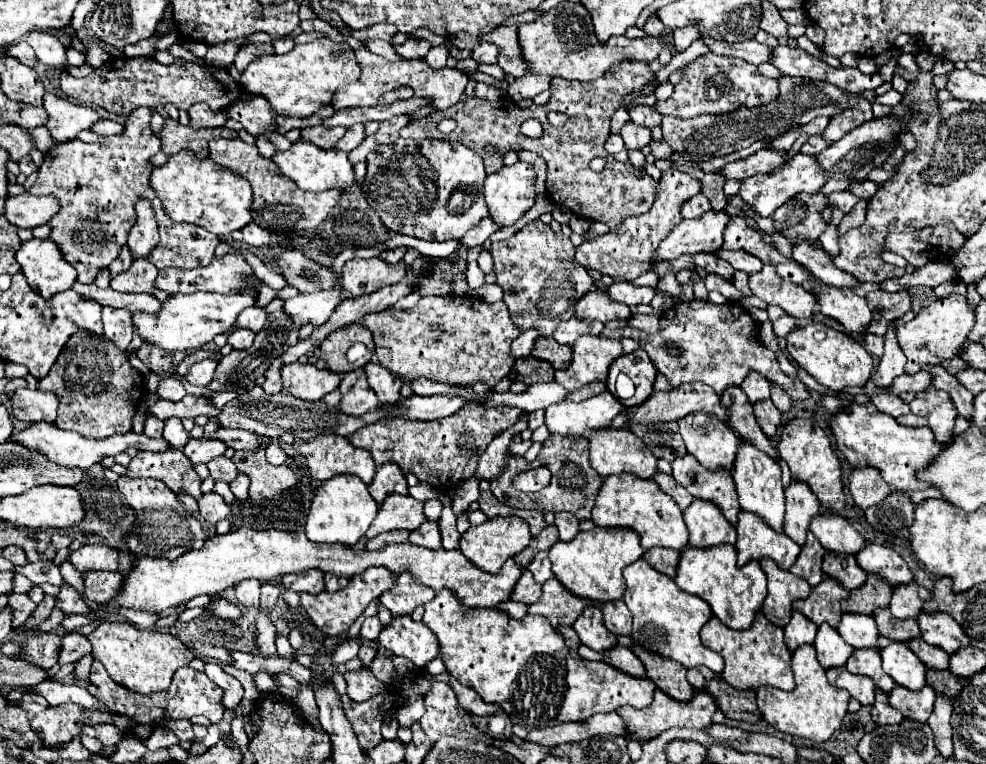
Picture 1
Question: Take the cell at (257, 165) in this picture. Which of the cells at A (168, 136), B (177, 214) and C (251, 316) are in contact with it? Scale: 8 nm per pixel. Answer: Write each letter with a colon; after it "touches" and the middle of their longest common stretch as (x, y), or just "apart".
A: touches (216, 138)
B: touches (238, 175)
C: apart

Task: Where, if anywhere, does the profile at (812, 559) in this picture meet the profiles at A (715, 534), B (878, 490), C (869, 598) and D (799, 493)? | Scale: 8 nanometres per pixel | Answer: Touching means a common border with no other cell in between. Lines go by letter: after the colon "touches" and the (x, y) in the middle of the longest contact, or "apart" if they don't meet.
A: apart
B: apart
C: apart
D: touches (805, 539)

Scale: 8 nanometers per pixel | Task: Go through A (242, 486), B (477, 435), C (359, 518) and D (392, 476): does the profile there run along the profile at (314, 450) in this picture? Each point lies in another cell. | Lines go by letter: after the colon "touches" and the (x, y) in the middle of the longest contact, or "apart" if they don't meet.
A: apart
B: touches (362, 449)
C: touches (344, 474)
D: touches (373, 477)

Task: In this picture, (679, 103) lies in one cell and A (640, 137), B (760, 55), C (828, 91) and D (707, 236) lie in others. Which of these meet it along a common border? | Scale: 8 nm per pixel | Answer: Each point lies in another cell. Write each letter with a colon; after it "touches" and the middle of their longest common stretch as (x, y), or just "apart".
A: apart
B: touches (735, 56)
C: touches (729, 111)
D: apart

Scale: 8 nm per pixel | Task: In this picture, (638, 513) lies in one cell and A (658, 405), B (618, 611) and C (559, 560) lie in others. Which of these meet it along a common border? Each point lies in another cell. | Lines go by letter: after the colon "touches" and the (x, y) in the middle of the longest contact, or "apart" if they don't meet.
A: apart
B: apart
C: touches (627, 528)

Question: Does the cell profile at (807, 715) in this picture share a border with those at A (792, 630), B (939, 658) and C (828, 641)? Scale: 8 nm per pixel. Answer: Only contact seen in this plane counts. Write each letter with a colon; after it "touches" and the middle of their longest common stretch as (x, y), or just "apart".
A: touches (802, 645)
B: apart
C: touches (817, 659)

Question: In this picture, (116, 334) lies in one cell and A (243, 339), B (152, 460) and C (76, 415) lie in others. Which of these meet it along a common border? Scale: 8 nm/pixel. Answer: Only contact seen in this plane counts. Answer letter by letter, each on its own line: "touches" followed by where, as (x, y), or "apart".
A: apart
B: apart
C: touches (112, 343)

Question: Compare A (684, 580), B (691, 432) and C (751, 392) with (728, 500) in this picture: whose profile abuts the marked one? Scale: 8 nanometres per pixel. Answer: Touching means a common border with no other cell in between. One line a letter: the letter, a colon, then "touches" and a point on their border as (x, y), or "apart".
A: apart
B: touches (706, 467)
C: apart

